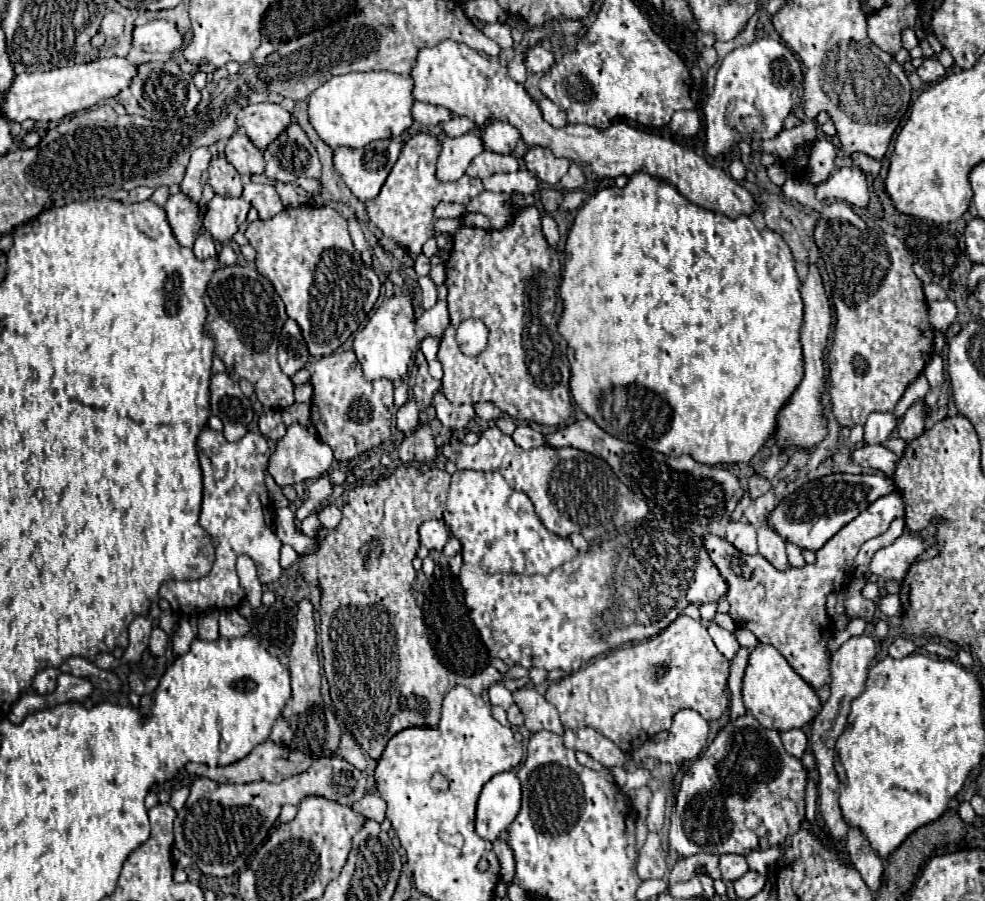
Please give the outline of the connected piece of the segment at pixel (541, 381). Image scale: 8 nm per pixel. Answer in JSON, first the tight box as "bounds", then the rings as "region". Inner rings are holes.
{"bounds":[437,206,573,426],"region":[[[535,206],[515,214],[511,226],[503,230],[479,230],[461,226],[453,236],[453,248],[447,260],[447,304],[451,326],[445,330],[437,360],[443,366],[443,394],[453,404],[493,402],[513,420],[529,420],[543,426],[565,424],[573,412],[569,396],[569,360],[567,342],[557,330],[563,312],[559,286],[561,264],[557,252],[541,234],[541,218]],[[465,318],[479,318],[489,330],[489,344],[477,356],[465,356],[455,340],[455,328]]]}

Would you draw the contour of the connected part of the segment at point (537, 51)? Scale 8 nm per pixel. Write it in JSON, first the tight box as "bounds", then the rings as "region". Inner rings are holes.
{"bounds":[523,46,553,72],"region":[[[531,46],[525,50],[523,62],[529,72],[547,72],[553,64],[553,54],[549,50],[543,50],[541,46]]]}

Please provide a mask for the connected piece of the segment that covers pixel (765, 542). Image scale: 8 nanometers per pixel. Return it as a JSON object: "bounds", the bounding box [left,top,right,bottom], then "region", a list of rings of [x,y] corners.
{"bounds":[757,524,789,570],"region":[[[767,524],[759,526],[757,542],[759,542],[759,554],[767,558],[777,570],[785,570],[789,566],[787,554],[785,554],[785,542],[773,528],[769,528]]]}

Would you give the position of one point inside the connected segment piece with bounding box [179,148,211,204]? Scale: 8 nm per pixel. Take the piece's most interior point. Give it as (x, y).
(196, 176)

